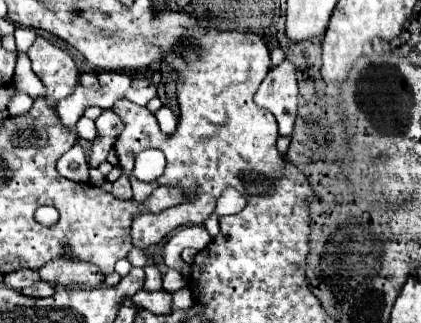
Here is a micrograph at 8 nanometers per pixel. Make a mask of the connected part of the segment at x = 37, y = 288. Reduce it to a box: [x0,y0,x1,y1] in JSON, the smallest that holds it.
[22,280,54,298]

